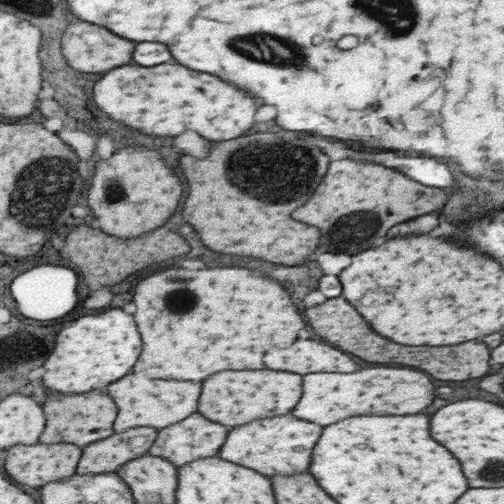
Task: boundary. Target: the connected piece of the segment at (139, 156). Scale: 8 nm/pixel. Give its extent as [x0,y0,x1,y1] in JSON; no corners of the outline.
[88,148,184,239]

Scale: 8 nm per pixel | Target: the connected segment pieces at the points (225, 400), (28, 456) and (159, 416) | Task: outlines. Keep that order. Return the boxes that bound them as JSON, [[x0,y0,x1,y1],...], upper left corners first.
[[200,370,302,426],[4,441,83,490],[110,371,198,432]]

